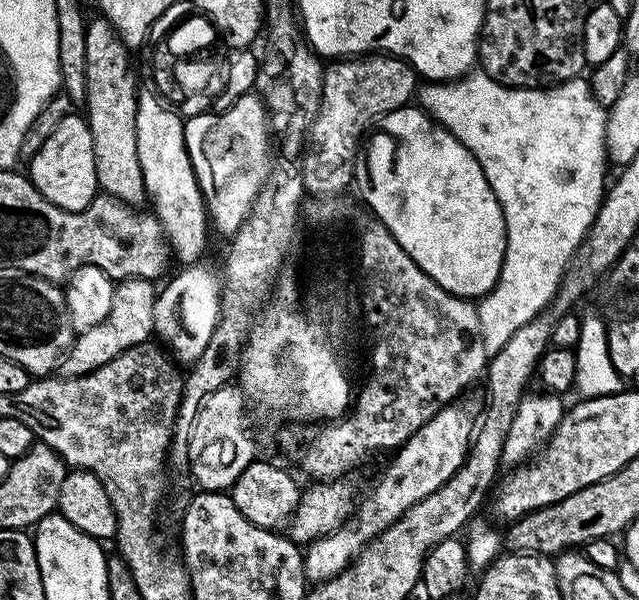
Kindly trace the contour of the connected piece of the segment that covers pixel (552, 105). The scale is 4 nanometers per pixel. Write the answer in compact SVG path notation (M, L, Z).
M473 70L459 80L425 83L419 89L418 104L437 124L454 134L454 138L458 138L458 142L474 154L474 158L478 158L486 174L486 182L490 182L504 211L508 235L504 265L498 282L479 301L476 310L482 346L485 353L491 354L506 346L518 326L526 326L526 322L540 315L551 304L560 289L564 271L572 263L598 214L606 191L606 109L596 101L591 83L584 78L542 88L507 88L483 70Z

